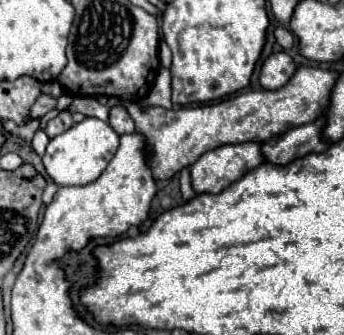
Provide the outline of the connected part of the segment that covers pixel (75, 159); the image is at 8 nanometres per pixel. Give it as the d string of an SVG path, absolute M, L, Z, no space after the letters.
M85 118L83 122L73 124L67 132L49 140L43 154L43 164L47 174L57 186L81 186L97 180L107 168L109 160L119 148L117 132L99 118Z

